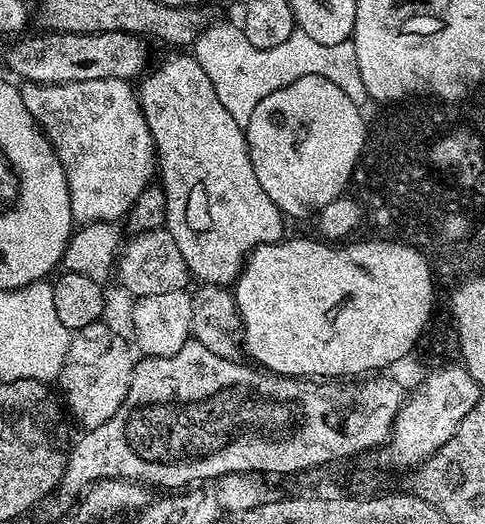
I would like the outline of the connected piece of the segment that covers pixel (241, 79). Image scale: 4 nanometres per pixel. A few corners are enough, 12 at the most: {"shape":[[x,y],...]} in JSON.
{"shape":[[212,23],[192,55],[244,127],[264,95],[304,75],[362,84],[353,40],[296,31],[280,47]]}

